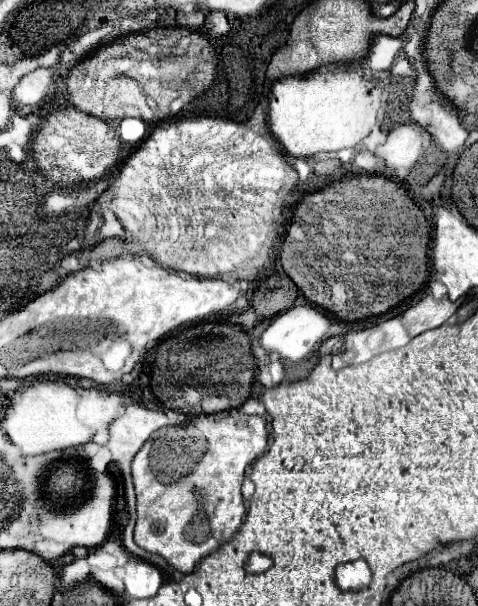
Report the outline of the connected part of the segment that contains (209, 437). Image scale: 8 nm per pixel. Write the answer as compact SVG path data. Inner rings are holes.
M234 408L220 414L192 416L188 424L156 430L132 460L132 478L138 498L138 522L134 528L136 544L146 552L164 556L176 570L190 574L204 556L216 550L222 542L230 540L246 514L244 498L240 494L246 466L260 458L268 448L270 434L266 424L266 416L244 414ZM216 528L224 530L222 540L214 538L212 532Z

